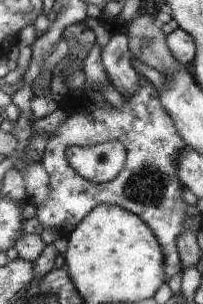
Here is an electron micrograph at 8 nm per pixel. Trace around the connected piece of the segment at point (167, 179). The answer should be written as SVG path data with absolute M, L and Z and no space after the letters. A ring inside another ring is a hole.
M140 76L137 91L131 97L124 97L125 104L121 109L112 106L98 108L94 103L86 100L82 96L78 96L78 103L75 110L69 111L69 117L61 124L55 132L50 133L47 148L44 151L42 166L49 174L50 192L45 203L36 208L35 216L38 217L43 228L56 228L60 234L66 235L74 232L80 222L83 222L87 214L91 212L95 206L109 204L116 205L132 214L139 216L156 235L161 250L164 255L164 268L166 282L171 276L177 272L183 271L179 259L177 249L177 238L180 233L183 233L183 222L187 216L185 210L186 202L183 198L183 185L179 181L176 174L177 158L187 144L184 139L178 134L173 120L168 116L166 109L160 102L159 94L154 89L152 83L144 76ZM118 141L121 142L126 149L126 158L124 168L114 180L107 183L95 183L82 178L67 161L65 152L67 146L78 145L79 147L91 147L102 143Z

